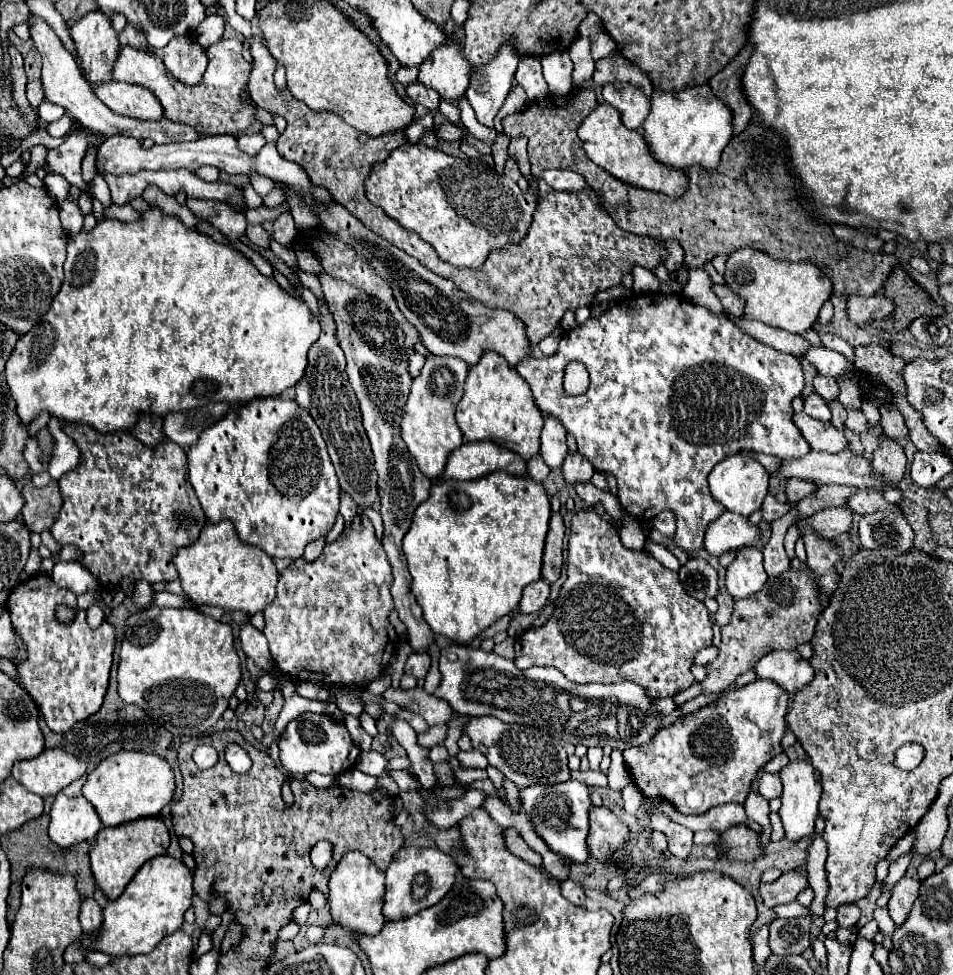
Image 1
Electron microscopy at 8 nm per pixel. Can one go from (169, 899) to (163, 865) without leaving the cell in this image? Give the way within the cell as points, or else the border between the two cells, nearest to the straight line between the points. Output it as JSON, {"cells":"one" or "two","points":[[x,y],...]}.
{"cells":"one","points":[[165,882]]}

